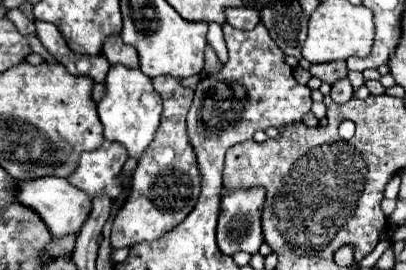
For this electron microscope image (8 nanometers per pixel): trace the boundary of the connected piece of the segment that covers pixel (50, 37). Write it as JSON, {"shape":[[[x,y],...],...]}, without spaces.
{"shape":[[[35,21],[37,27],[37,35],[41,45],[57,59],[61,61],[73,75],[77,75],[77,55],[71,53],[71,49],[67,49],[67,43],[63,41],[63,35],[59,33],[59,29],[51,23],[43,23],[43,21]]]}

